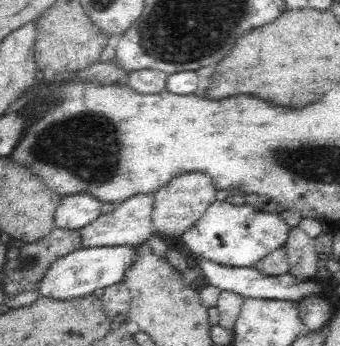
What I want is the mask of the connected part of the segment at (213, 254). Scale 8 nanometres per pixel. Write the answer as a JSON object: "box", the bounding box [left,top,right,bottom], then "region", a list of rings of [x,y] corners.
{"box":[180,201,291,268],"region":[[[215,201],[193,226],[181,234],[180,239],[189,252],[215,264],[251,268],[276,248],[285,246],[290,230],[291,227],[278,213],[269,213],[247,204],[235,206]]]}

